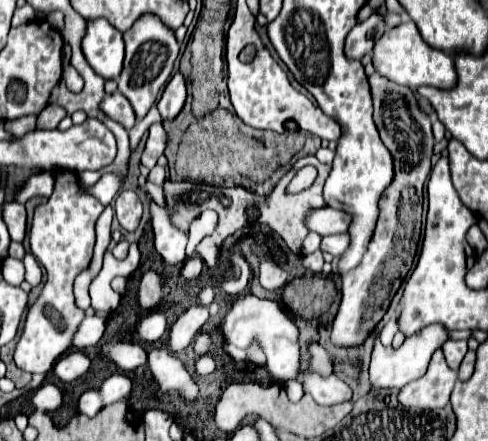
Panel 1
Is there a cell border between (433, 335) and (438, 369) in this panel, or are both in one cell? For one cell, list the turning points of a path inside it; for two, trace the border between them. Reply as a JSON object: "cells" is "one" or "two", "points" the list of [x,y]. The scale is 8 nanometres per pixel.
{"cells":"two","points":[[397,391],[411,383],[411,381],[416,381],[418,378],[423,377],[427,372],[433,353],[438,348],[442,348]]}

